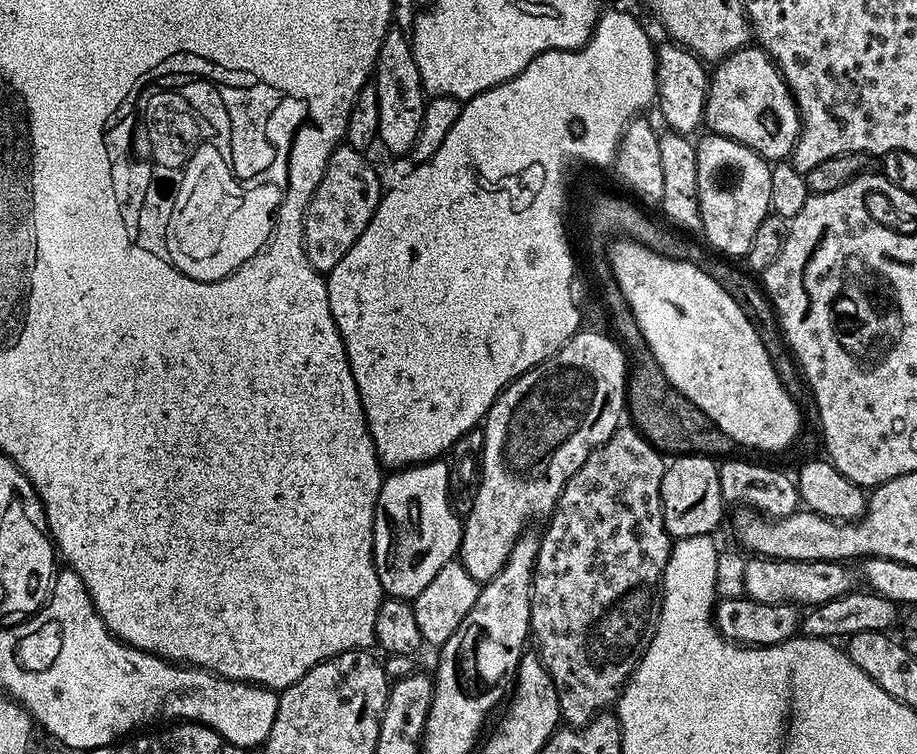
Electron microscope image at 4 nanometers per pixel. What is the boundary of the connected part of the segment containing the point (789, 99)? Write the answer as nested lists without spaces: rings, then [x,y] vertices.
[[[748,46],[717,63],[714,70],[707,97],[708,130],[751,148],[769,162],[787,161],[800,141],[802,125],[792,91],[772,57],[763,47]]]

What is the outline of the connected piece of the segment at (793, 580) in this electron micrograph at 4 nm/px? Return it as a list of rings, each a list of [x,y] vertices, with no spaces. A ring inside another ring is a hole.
[[[752,560],[747,563],[745,570],[744,590],[751,601],[760,604],[781,603],[788,586],[798,589],[798,598],[802,602],[814,602],[821,606],[836,601],[853,591],[852,576],[845,565],[835,561],[783,561],[776,563],[769,560]]]

